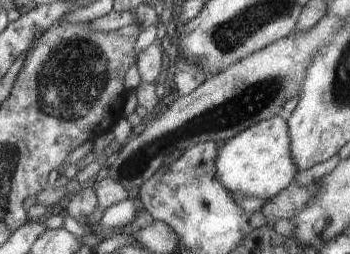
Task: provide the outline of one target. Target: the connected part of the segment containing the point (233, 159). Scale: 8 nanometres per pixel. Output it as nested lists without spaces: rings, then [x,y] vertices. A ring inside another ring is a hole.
[[[273,116],[251,125],[237,135],[225,139],[217,149],[215,157],[215,177],[227,191],[239,192],[245,197],[270,199],[291,184],[297,167],[289,151],[289,134],[287,122],[281,117]]]

